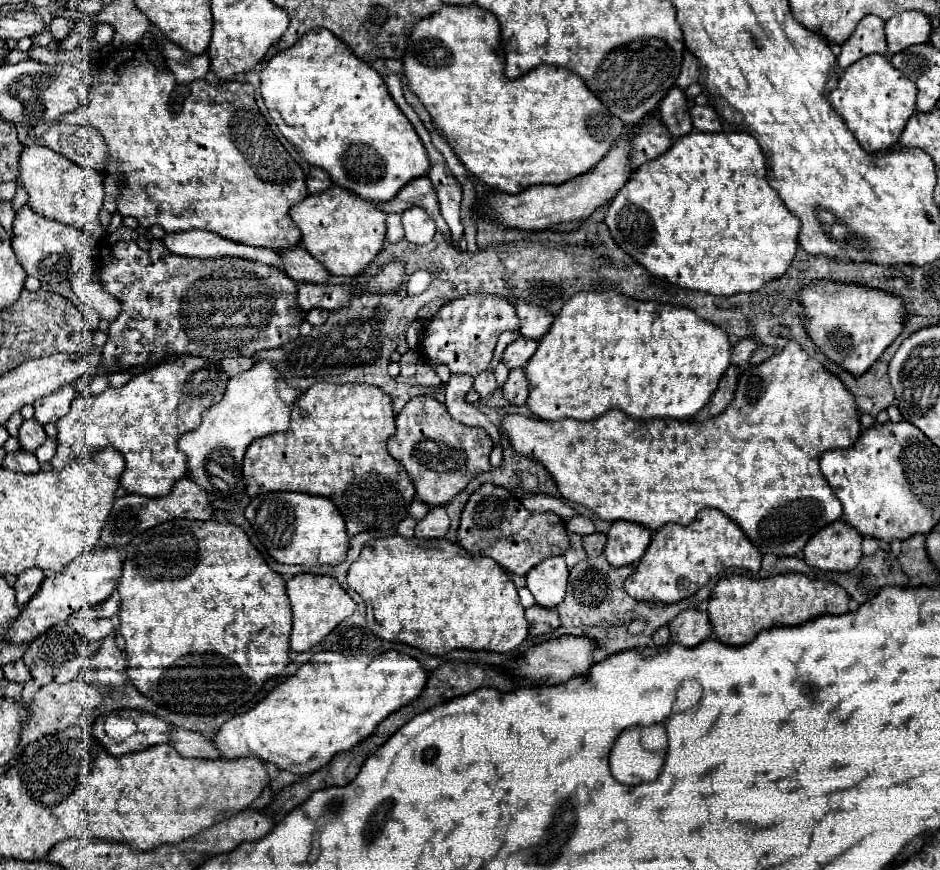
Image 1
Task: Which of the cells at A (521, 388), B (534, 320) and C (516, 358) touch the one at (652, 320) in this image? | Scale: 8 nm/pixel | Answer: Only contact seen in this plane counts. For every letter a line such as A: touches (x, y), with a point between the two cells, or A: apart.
A: touches (528, 383)
B: touches (547, 331)
C: touches (532, 354)

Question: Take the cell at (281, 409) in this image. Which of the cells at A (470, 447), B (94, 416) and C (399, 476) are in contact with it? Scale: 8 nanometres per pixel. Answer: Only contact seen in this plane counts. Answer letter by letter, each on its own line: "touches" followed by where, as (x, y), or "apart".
A: apart
B: touches (198, 427)
C: touches (263, 437)

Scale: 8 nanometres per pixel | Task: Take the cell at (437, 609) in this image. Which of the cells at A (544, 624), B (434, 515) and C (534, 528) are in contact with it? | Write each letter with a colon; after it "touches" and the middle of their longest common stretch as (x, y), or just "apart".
A: touches (527, 622)
B: touches (428, 538)
C: touches (483, 555)

